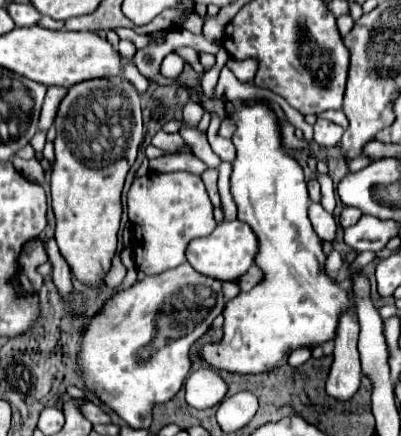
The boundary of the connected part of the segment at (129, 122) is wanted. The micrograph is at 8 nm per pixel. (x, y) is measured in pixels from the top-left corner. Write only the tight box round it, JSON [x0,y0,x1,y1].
[51,77,143,285]

